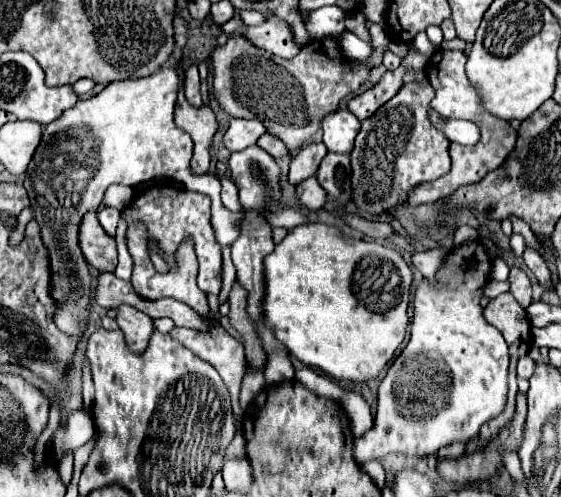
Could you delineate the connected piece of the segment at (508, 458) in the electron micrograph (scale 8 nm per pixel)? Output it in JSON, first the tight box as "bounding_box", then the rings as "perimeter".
{"bounding_box":[501,453,525,481],"perimeter":[[[501,453],[501,461],[503,461],[503,467],[509,471],[511,477],[517,477],[517,481],[525,481],[517,453]]]}

